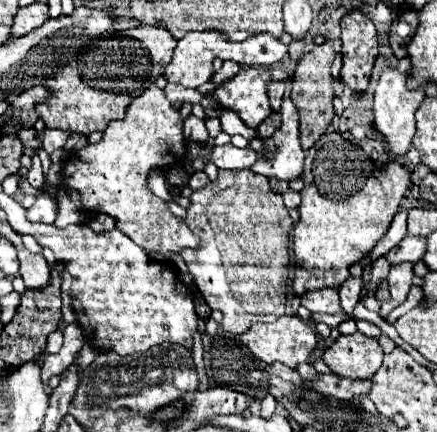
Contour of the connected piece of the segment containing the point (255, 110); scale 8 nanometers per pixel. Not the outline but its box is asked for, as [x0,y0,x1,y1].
[212,67,294,129]

